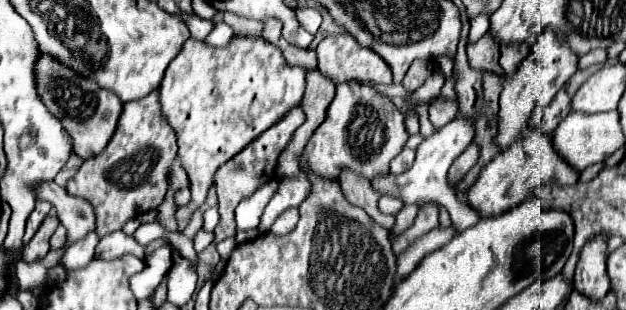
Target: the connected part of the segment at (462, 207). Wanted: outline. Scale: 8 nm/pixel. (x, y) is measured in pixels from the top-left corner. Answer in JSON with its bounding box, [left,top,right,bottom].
[372,118,481,232]

